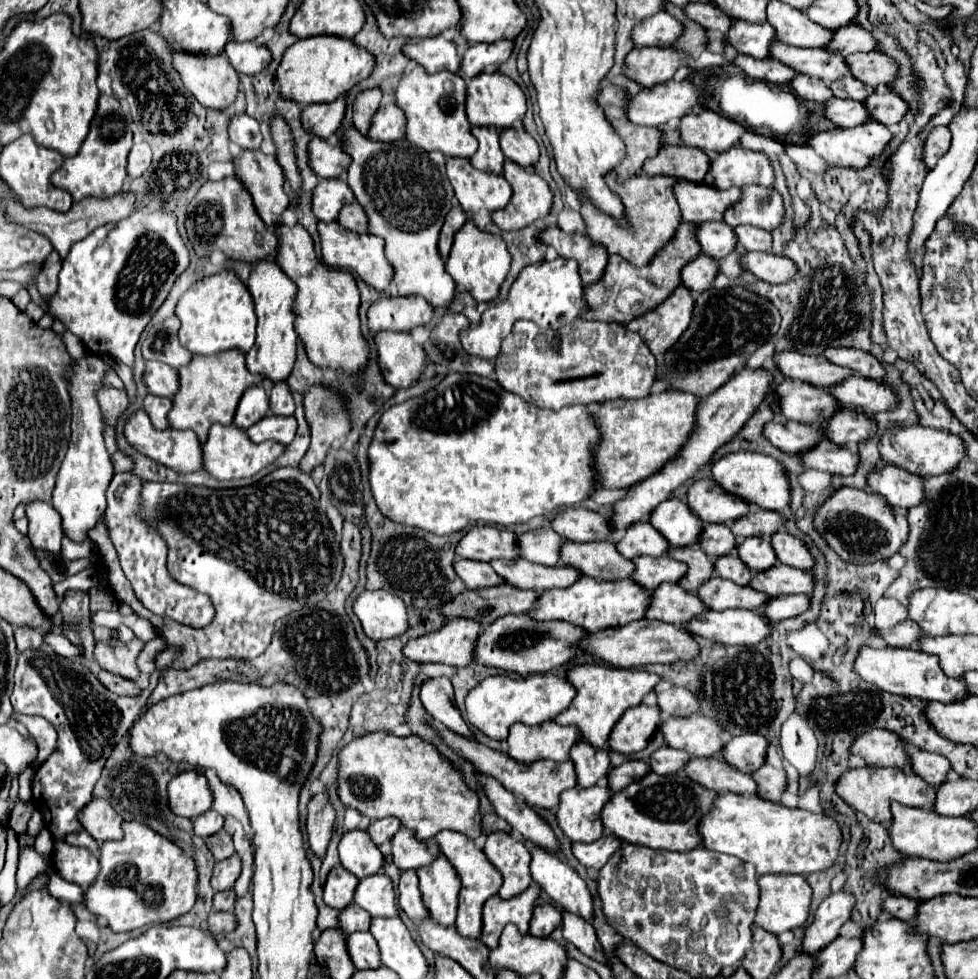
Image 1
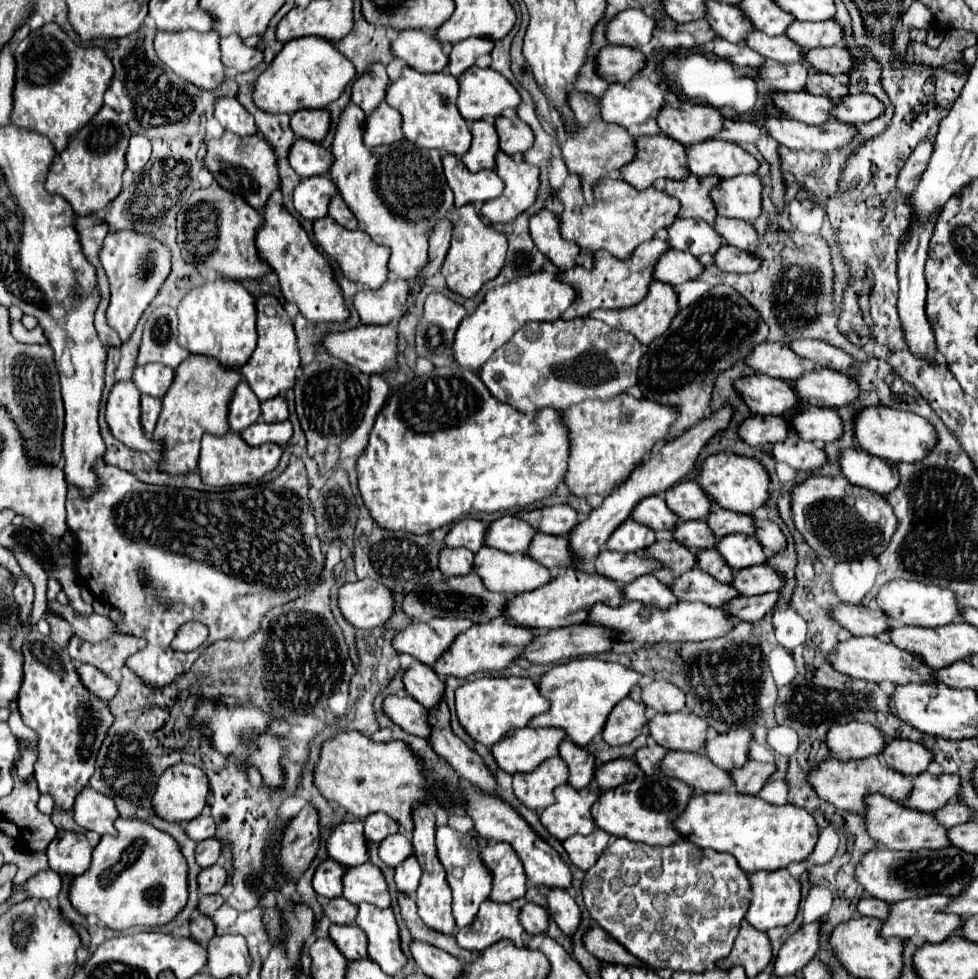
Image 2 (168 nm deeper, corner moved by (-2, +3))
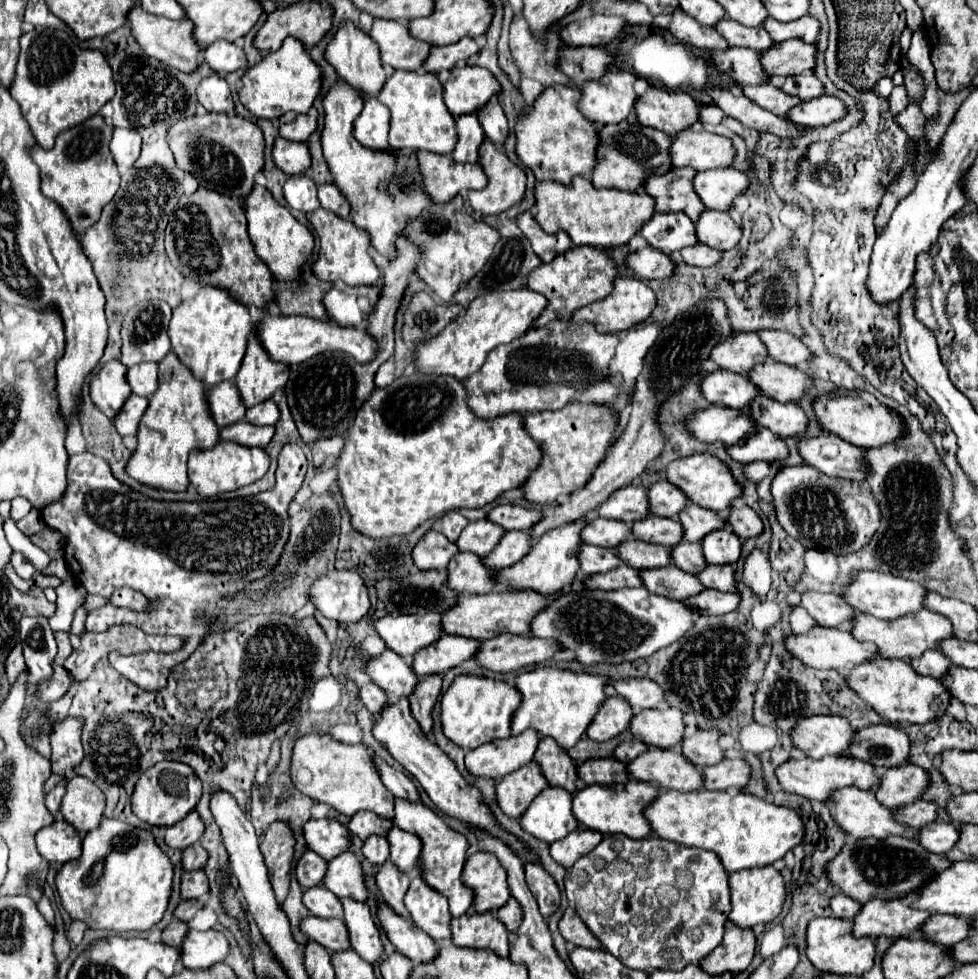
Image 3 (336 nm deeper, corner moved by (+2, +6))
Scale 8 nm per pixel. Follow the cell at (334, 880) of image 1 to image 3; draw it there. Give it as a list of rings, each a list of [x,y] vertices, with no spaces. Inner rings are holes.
[[[311,850],[303,854],[303,858],[297,864],[297,880],[303,890],[321,884],[321,880],[325,878],[325,864],[327,862],[321,860],[321,856],[317,856]]]

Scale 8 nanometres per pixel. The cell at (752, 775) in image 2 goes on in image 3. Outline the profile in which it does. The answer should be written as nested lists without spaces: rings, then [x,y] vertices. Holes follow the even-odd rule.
[[[725,758],[715,766],[701,768],[701,772],[705,776],[707,790],[741,792],[751,778],[751,766],[743,758]]]

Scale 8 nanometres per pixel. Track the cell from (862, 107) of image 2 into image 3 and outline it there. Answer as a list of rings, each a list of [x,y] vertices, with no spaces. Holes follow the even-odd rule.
[[[825,94],[825,96],[807,100],[799,104],[797,108],[793,108],[789,112],[789,120],[793,120],[795,124],[813,128],[813,126],[827,126],[843,118],[845,114],[847,114],[847,106],[843,104],[843,100],[837,96]]]

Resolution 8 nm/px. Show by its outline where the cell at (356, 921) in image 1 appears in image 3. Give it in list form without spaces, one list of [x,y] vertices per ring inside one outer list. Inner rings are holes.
[[[325,886],[309,888],[303,894],[303,904],[309,908],[313,916],[323,918],[341,918],[341,902],[333,892],[329,892]]]

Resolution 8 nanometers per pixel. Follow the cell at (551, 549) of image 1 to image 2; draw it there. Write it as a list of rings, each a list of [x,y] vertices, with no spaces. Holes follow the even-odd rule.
[[[505,515],[489,523],[483,545],[505,553],[525,553],[531,537],[533,537],[533,529],[527,523]]]

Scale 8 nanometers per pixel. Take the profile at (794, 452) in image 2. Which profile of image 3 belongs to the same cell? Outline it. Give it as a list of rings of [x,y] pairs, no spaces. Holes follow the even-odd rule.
[[[757,428],[753,436],[745,436],[741,444],[729,446],[729,456],[749,464],[755,460],[765,460],[765,462],[783,462],[789,456],[789,448],[783,438],[775,436],[767,428]]]

